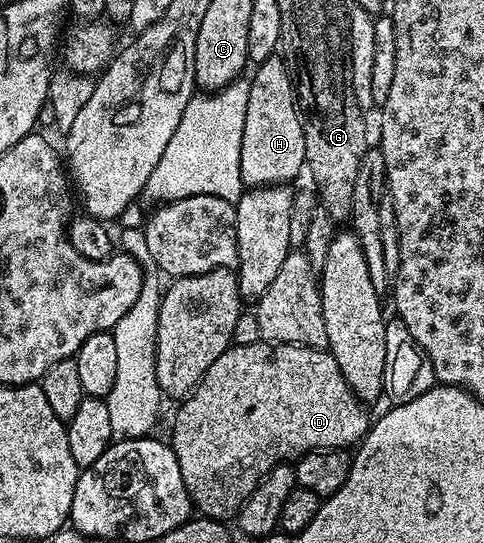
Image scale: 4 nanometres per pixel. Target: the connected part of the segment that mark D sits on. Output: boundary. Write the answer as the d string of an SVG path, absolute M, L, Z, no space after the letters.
M267 341L254 345L233 345L226 348L222 357L218 357L218 361L214 361L214 365L210 365L210 369L206 369L202 381L192 390L192 394L177 407L180 408L177 409L176 420L172 423L170 445L178 457L178 469L182 469L182 481L186 485L188 496L192 498L193 508L201 516L221 521L228 521L231 515L232 518L239 516L241 505L252 496L254 489L270 473L270 469L274 469L280 463L300 459L312 451L351 448L357 441L363 440L370 426L369 408L356 398L350 385L346 385L346 377L342 377L342 373L338 369L338 361L334 361L334 357L326 349L273 345Z

